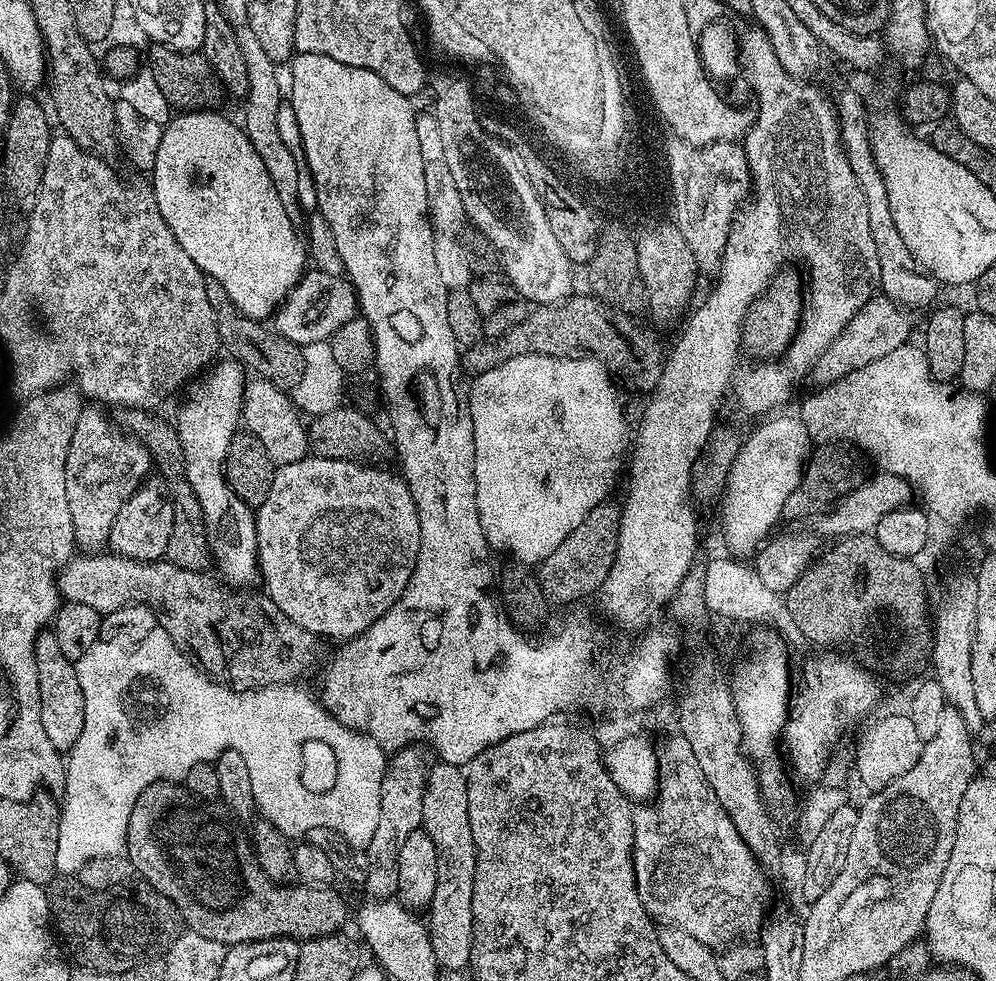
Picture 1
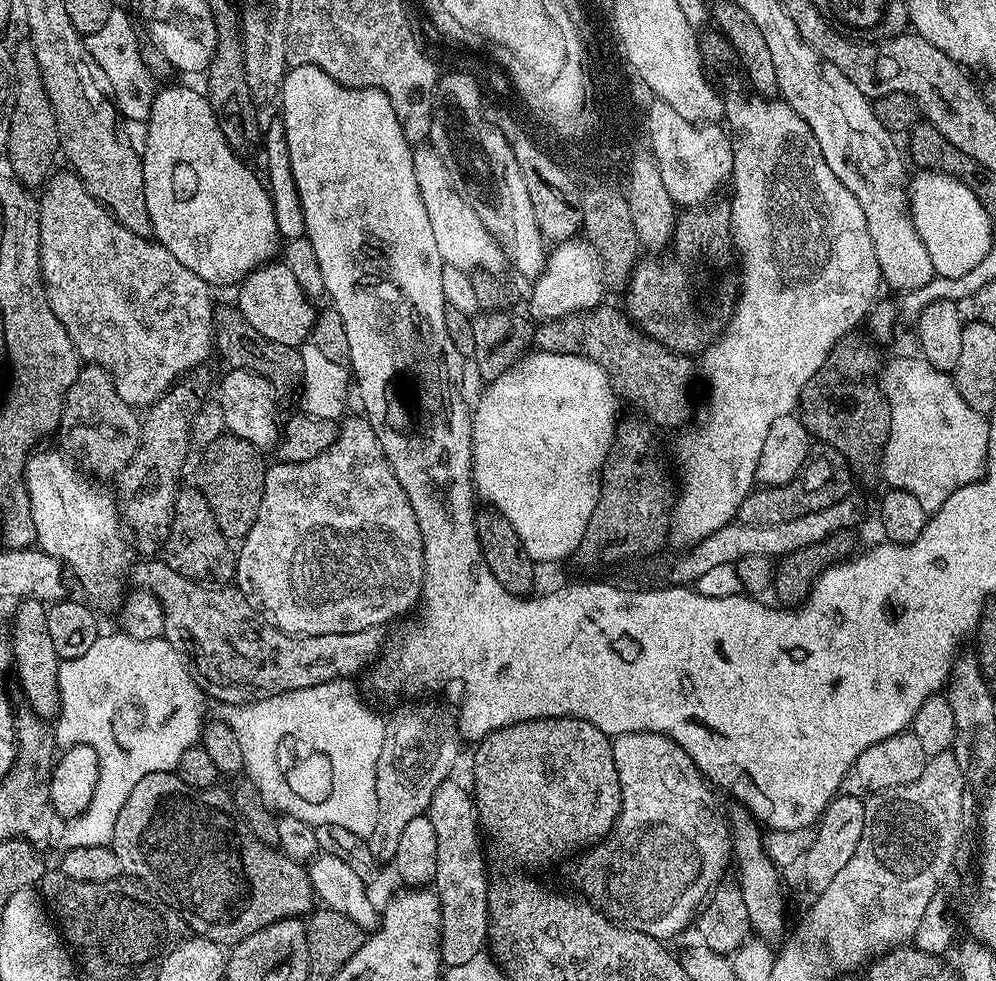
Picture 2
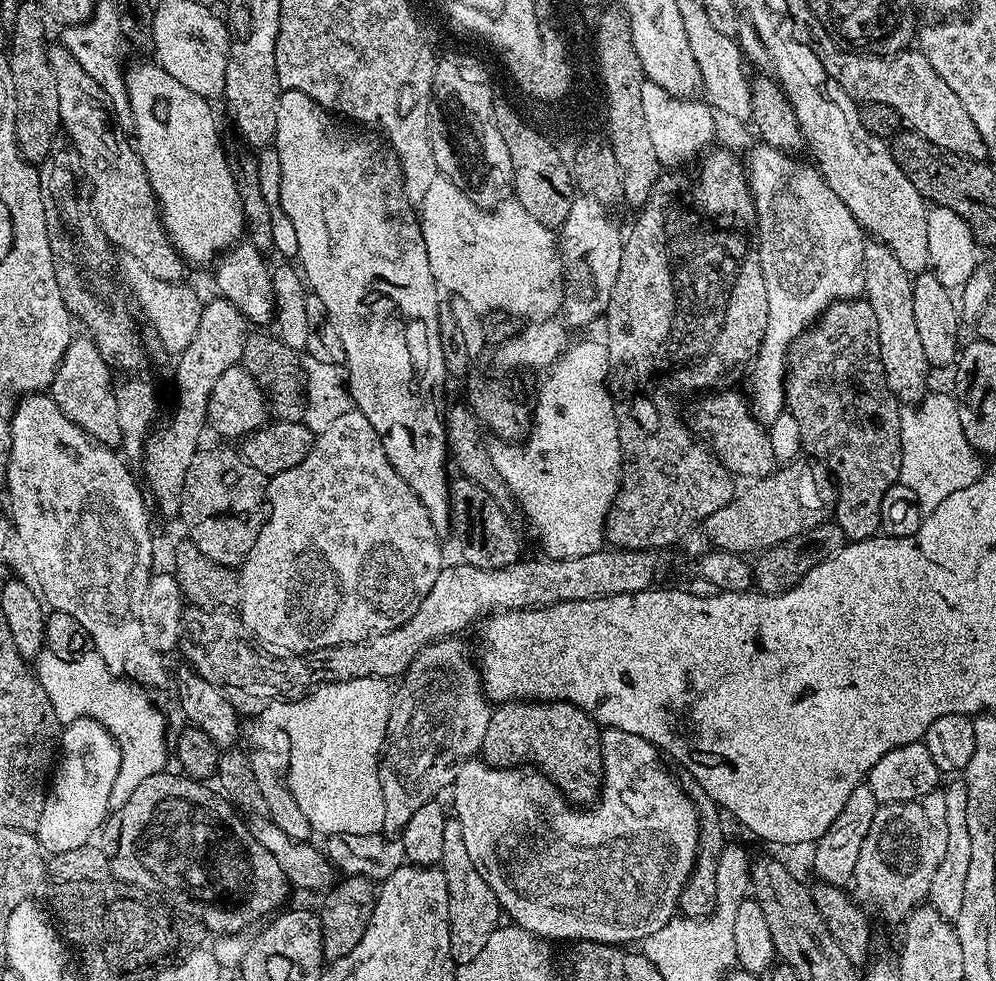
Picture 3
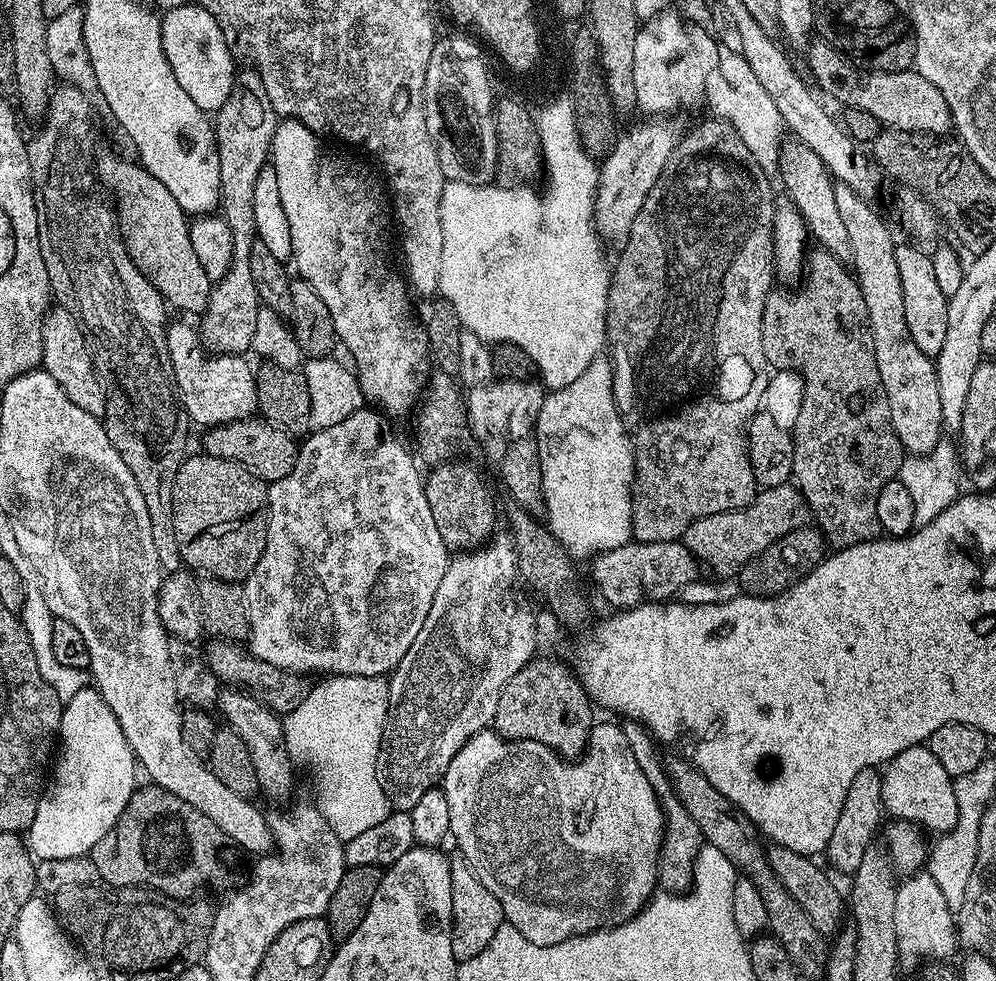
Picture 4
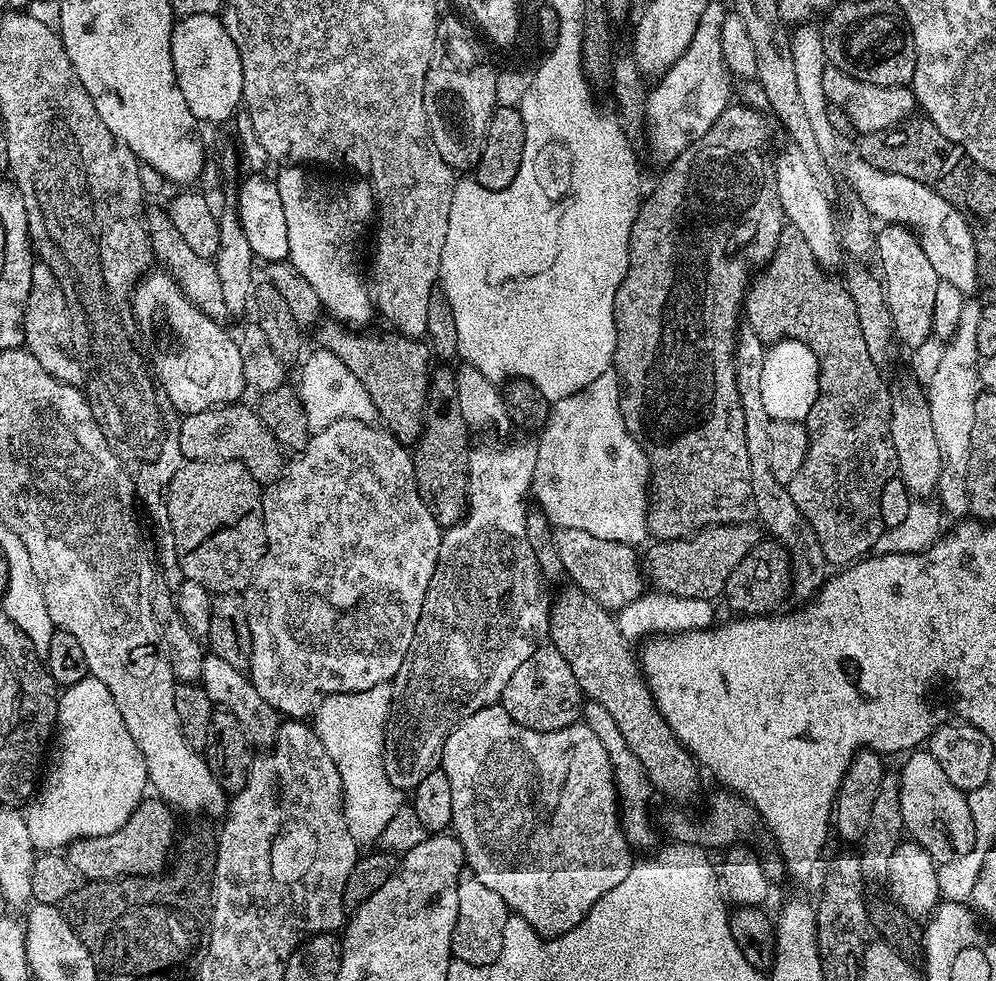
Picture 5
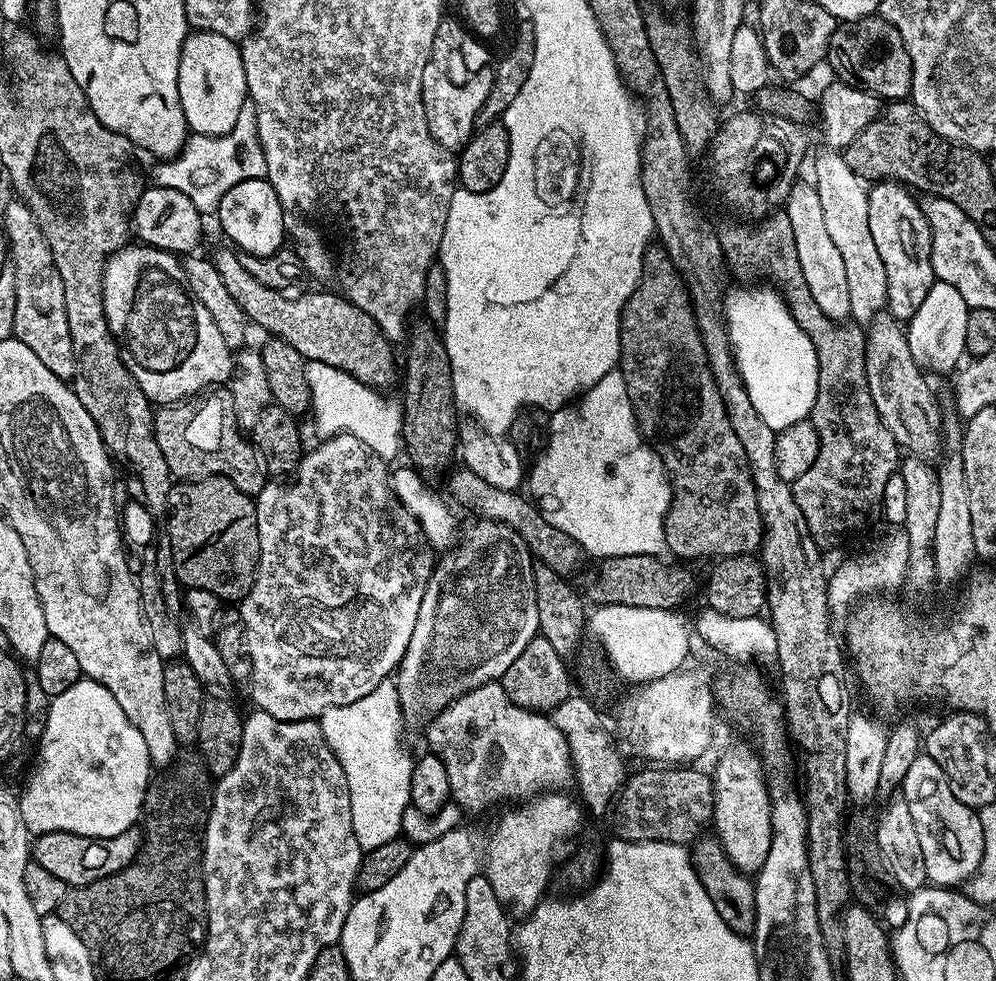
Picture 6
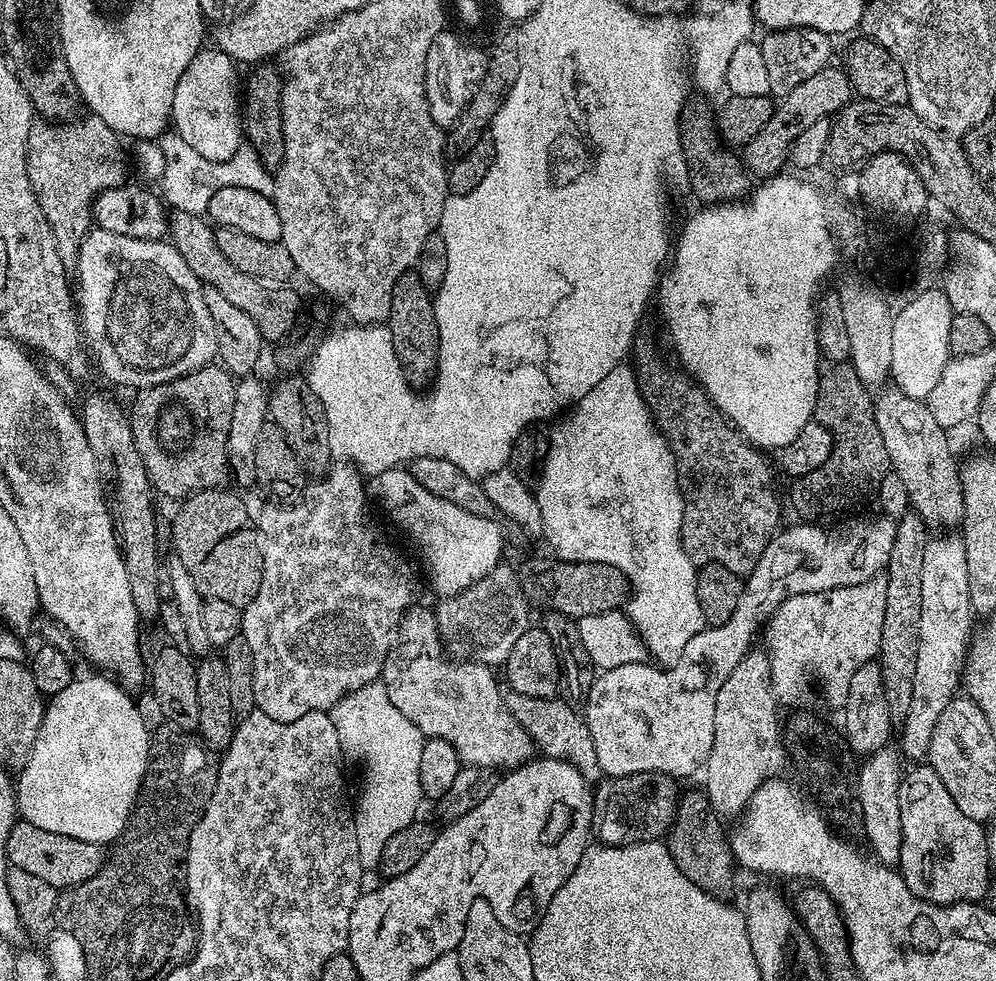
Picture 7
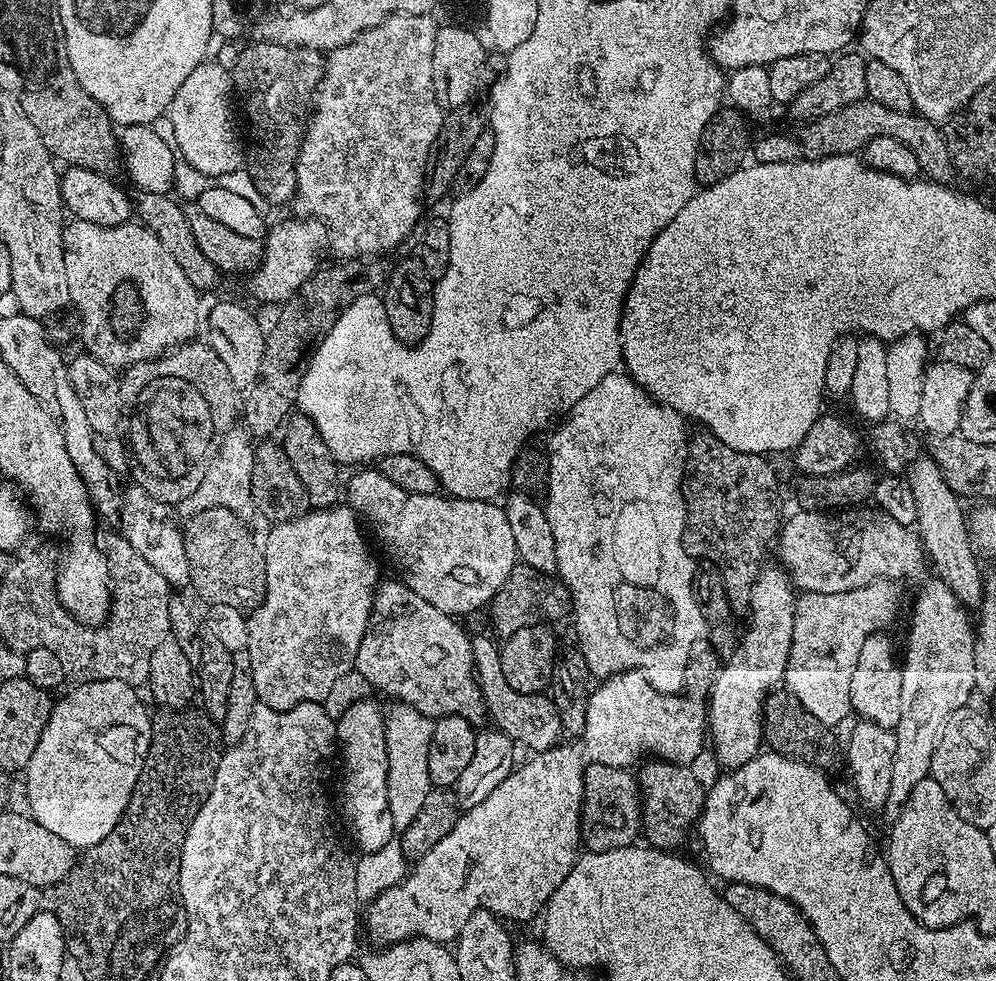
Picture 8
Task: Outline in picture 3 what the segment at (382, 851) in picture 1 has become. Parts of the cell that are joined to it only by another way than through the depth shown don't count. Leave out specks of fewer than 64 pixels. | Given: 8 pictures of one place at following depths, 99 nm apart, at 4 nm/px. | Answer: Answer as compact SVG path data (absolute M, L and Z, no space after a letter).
M460 638L427 644L397 684L380 753L380 785L386 806L383 831L388 834L403 832L418 806L437 799L443 788L451 789L456 769L479 753L493 709L484 694L474 652L472 656Z

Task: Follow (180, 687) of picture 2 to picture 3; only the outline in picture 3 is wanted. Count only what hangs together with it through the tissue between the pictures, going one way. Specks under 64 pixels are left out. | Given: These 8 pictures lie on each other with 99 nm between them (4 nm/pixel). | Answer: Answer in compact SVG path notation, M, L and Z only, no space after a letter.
M47 650L40 653L34 661L36 677L40 679L40 685L46 690L50 698L50 706L54 706L54 714L58 714L61 725L67 726L75 720L97 720L102 727L114 738L114 742L120 751L120 769L118 778L114 778L114 786L110 790L109 809L115 810L130 798L134 786L138 782L150 778L150 774L158 774L165 771L167 760L170 760L170 740L164 737L164 716L152 705L152 700L147 696L145 689L135 682L129 682L121 678L117 673L110 671L106 662L95 654L85 654L76 660L63 660L53 652Z

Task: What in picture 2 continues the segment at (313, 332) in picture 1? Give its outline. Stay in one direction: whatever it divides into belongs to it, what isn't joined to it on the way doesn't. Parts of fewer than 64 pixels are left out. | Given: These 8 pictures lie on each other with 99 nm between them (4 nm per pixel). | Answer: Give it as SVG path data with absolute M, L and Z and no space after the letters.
M283 262L261 264L251 274L245 276L238 285L235 307L262 334L262 338L270 338L270 342L282 342L282 346L300 348L312 335L312 327L318 315L317 309L312 309L309 293L290 274Z

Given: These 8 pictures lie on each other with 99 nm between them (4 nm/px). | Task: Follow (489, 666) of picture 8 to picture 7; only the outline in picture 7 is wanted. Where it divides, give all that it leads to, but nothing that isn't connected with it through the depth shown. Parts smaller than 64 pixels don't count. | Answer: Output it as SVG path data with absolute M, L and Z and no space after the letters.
M508 690L504 692L504 701L510 714L518 722L518 726L522 726L522 730L526 730L533 745L539 751L541 748L540 752L545 757L565 760L566 763L573 764L581 770L598 769L598 757L594 752L594 741L587 728L587 722L567 699L530 698L530 694L518 694Z

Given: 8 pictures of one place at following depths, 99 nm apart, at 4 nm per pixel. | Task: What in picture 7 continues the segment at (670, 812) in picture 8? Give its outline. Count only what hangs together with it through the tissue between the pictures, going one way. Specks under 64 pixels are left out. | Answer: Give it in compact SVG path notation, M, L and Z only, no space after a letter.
M685 791L680 798L680 806L676 809L676 819L666 833L666 843L670 858L674 858L674 866L694 882L704 892L717 898L732 888L732 868L735 856L732 852L731 839L727 829L722 826L723 819L713 810L708 800L708 793Z

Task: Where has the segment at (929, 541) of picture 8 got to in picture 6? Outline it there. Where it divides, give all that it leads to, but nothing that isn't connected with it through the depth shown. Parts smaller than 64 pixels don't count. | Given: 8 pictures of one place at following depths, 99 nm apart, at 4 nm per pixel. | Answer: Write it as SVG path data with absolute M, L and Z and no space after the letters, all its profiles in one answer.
M877 315L867 325L864 353L866 382L870 386L870 398L874 398L874 410L878 410L878 418L882 418L882 426L890 430L905 453L925 462L935 461L942 452L940 404L936 401L935 394L928 389L929 377L917 366L914 356L910 354L905 325L893 316Z

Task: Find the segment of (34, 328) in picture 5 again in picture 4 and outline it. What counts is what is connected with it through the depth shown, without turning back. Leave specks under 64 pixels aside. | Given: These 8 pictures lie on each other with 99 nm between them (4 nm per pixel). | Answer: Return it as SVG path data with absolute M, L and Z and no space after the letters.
M59 306L49 307L42 326L42 354L44 355L43 371L48 372L50 378L58 382L58 386L62 386L66 398L70 398L74 406L82 406L86 414L103 417L104 391L100 380L96 377L96 368L92 365L82 330L70 314L70 310Z

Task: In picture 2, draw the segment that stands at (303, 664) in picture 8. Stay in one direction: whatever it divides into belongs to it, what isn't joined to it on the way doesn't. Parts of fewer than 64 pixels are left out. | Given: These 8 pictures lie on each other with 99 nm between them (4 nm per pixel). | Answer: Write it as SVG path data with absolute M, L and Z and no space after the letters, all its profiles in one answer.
M360 414L350 416L339 425L335 442L325 452L320 452L318 458L310 458L306 462L294 462L293 464L276 462L273 463L273 468L271 465L265 471L262 502L258 506L254 526L250 526L250 530L238 544L235 587L255 601L261 609L264 607L269 612L267 615L270 617L271 623L288 633L289 636L350 634L367 628L388 626L391 620L406 615L408 611L411 613L422 600L424 551L422 550L422 534L418 530L418 518L414 518L414 506L410 506L410 498L406 498L406 490L402 490L402 482L398 482L398 478L378 442L378 434L374 434L368 419Z

